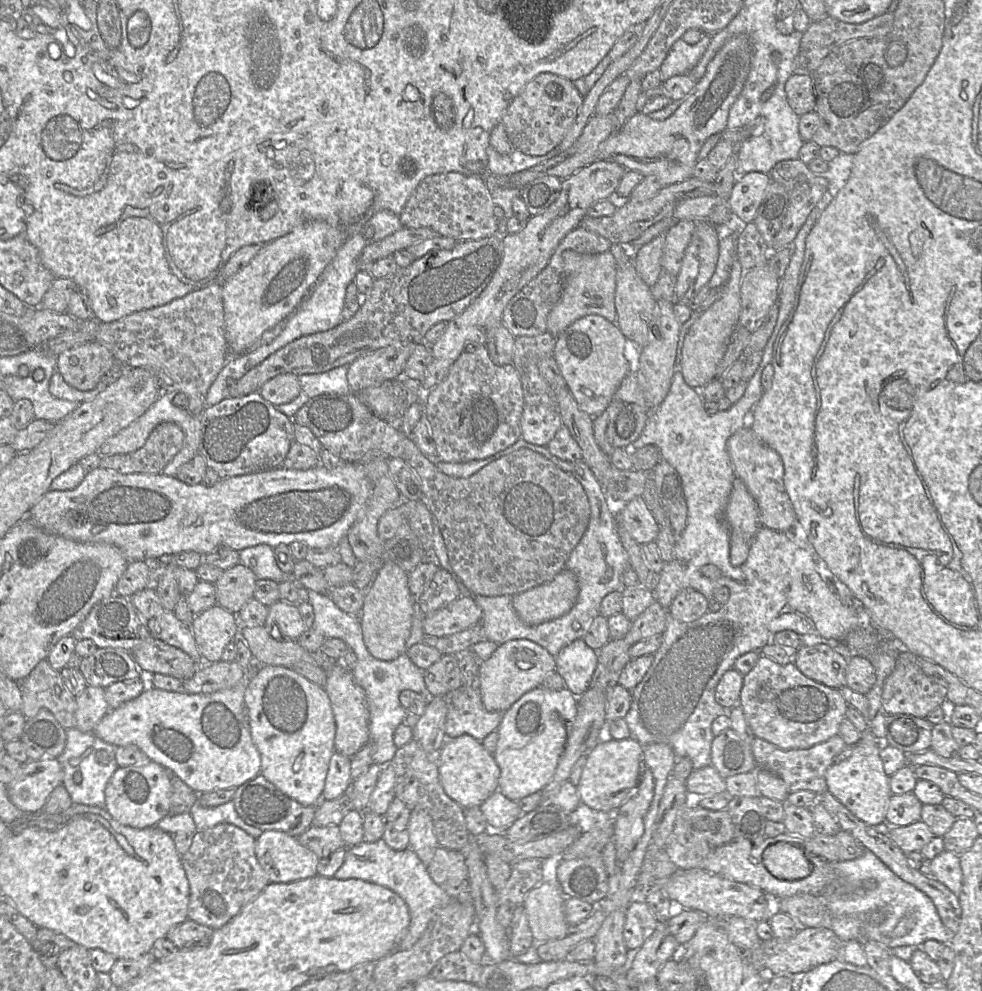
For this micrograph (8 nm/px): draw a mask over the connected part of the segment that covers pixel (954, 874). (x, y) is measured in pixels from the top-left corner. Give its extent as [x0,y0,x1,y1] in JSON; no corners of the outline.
[931,850,963,895]

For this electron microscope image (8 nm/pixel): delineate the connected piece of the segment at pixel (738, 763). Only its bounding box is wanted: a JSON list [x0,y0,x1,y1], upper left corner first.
[711,728,758,779]

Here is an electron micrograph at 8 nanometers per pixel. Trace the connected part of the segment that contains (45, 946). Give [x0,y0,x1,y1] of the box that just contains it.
[29,927,76,969]

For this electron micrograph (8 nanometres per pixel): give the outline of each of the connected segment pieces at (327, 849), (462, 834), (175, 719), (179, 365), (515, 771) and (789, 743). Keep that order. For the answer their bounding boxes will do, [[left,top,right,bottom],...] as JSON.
[[297,825,346,859],[390,739,470,851],[93,663,261,793],[91,282,229,415],[493,686,578,802],[739,655,849,750]]

